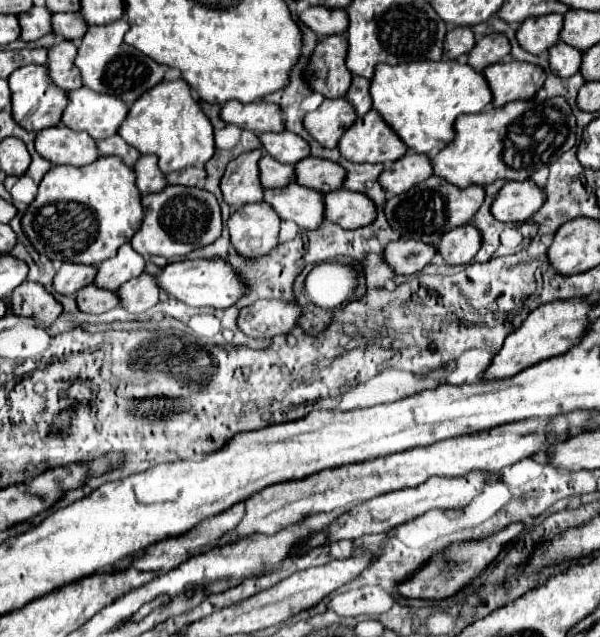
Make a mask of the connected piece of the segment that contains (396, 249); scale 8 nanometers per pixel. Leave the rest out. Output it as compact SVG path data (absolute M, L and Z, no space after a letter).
M414 239L394 241L384 251L386 263L394 269L396 275L404 275L404 277L422 271L434 259L434 255L436 255L434 245L424 241L414 241Z

